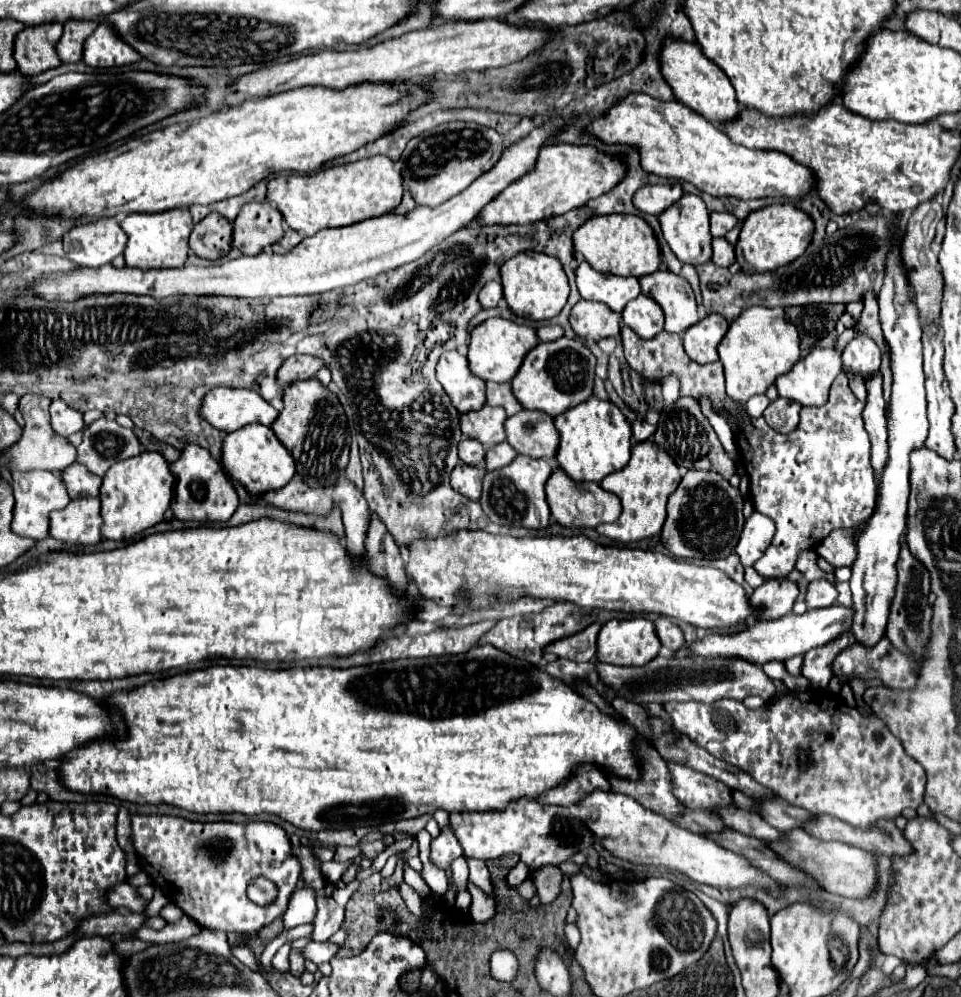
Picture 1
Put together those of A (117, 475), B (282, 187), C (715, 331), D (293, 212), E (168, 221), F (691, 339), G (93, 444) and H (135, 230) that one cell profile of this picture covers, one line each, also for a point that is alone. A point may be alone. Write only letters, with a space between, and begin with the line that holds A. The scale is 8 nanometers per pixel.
A
B D
C F
E H
G

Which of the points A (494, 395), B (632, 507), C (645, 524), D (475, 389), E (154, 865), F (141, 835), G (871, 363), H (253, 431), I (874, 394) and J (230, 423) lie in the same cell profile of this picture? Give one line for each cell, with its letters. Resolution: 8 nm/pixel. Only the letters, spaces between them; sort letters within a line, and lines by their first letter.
A
B C
D
E F
G
H
I
J

